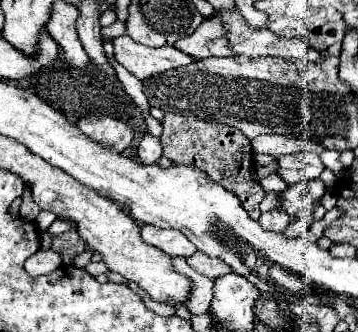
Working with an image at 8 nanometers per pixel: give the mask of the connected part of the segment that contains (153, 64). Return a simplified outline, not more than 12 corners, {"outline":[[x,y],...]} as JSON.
{"outline":[[115,37],[115,59],[141,81],[195,63],[175,47]]}

